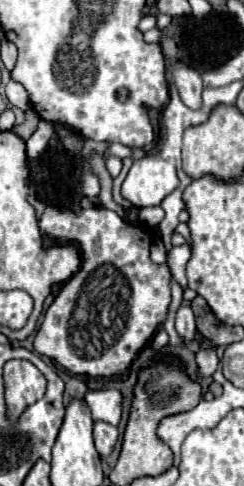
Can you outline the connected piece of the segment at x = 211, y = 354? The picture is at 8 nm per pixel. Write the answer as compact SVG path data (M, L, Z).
M203 348L197 352L197 364L199 364L199 374L201 376L213 376L219 364L219 356L215 348Z

